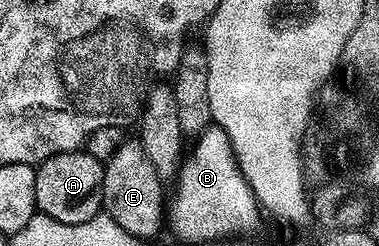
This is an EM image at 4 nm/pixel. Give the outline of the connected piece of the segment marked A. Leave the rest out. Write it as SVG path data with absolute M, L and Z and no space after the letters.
M84 151L51 155L36 166L35 203L38 213L46 213L59 223L87 223L102 212L101 188L105 167L95 155Z

